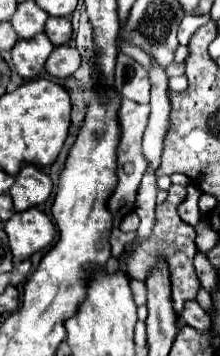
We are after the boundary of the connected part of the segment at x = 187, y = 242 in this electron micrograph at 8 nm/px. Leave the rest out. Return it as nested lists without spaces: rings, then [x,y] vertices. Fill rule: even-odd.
[[[172,184],[170,190],[168,190],[168,198],[164,204],[156,206],[156,226],[154,226],[154,232],[152,236],[142,242],[130,262],[128,262],[128,276],[132,280],[142,280],[146,282],[148,280],[148,270],[152,270],[160,260],[166,260],[168,264],[168,270],[170,270],[170,284],[172,284],[172,306],[174,306],[174,312],[180,316],[182,310],[184,310],[184,304],[188,300],[196,300],[196,294],[200,290],[200,280],[194,272],[194,254],[196,254],[196,230],[192,226],[188,226],[186,222],[182,222],[178,218],[178,204],[186,198],[186,186],[178,186],[178,184]]]

